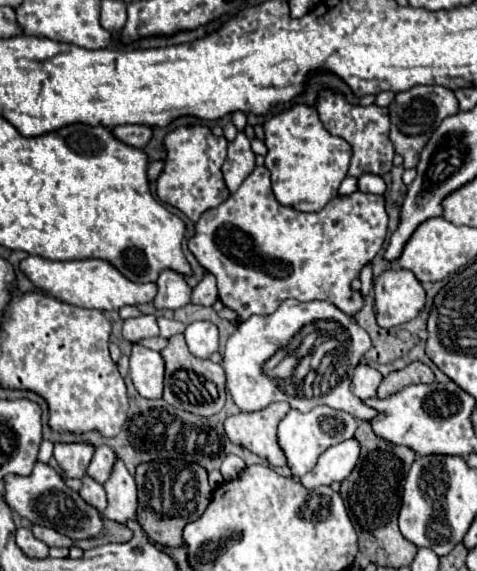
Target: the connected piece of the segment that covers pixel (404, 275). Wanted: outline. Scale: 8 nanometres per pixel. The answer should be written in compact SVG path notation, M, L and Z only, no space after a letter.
M390 268L374 280L374 308L380 328L392 328L418 316L426 292L410 270Z

